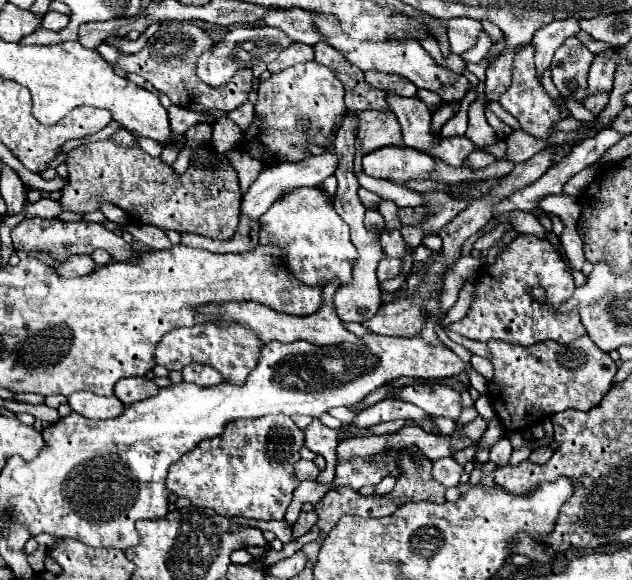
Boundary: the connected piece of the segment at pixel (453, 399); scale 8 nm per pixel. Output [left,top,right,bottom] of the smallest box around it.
[390,383,462,421]

